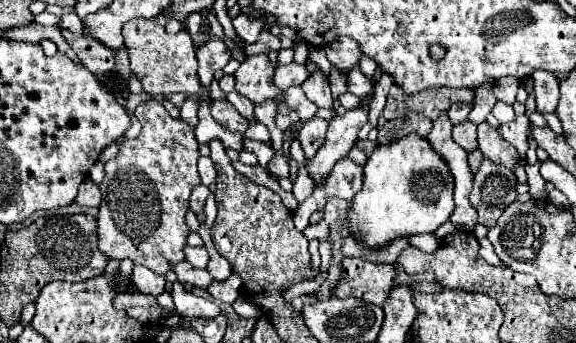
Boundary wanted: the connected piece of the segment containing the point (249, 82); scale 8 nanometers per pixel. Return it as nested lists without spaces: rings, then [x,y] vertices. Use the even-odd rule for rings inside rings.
[[[266,54],[248,56],[234,74],[236,90],[256,106],[266,100],[276,100],[278,112],[290,114],[293,110],[284,102],[284,96],[280,96],[280,90],[272,86],[272,74],[274,74],[274,66],[270,64]]]

